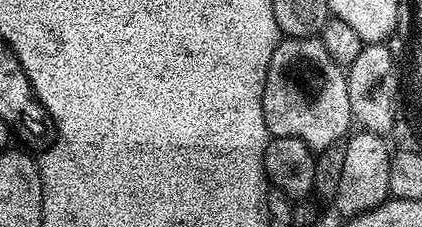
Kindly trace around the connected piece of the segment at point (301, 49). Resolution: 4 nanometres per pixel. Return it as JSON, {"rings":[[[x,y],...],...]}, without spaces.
{"rings":[[[286,37],[279,40],[276,51],[272,51],[272,63],[268,63],[262,106],[266,132],[270,137],[300,139],[311,151],[323,151],[337,146],[351,132],[346,74],[343,66],[336,64],[328,51],[324,51],[324,43],[318,37]]]}

